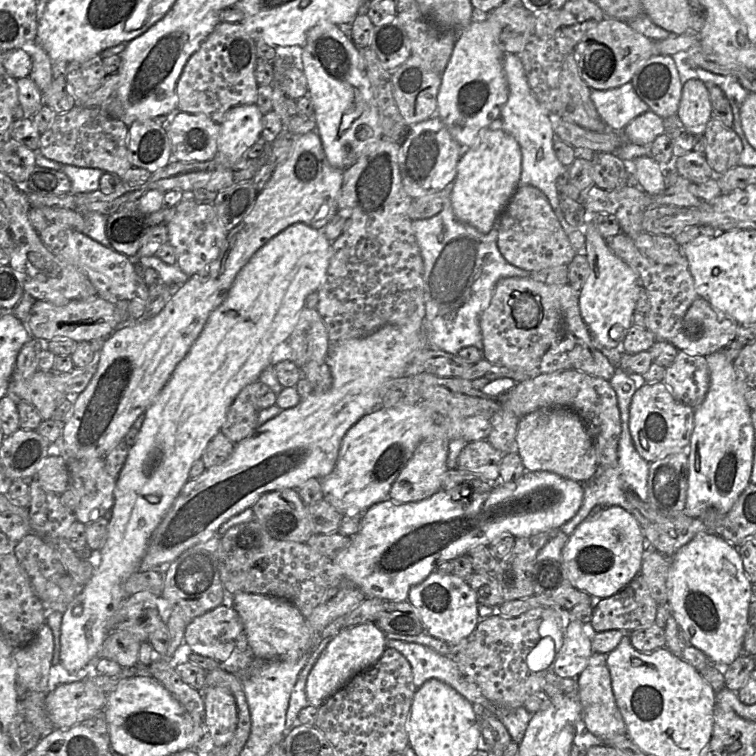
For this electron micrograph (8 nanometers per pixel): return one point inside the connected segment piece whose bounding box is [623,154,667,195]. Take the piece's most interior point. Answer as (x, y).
(647, 171)

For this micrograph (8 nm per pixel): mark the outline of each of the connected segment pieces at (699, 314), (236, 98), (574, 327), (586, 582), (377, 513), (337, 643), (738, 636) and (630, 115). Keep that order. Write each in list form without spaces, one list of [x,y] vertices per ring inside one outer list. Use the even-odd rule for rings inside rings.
[[[698,297],[687,310],[680,330],[670,342],[679,351],[707,356],[734,341],[738,326],[732,317]]]
[[[220,22],[186,62],[177,81],[177,109],[190,114],[203,114],[220,124],[226,112],[240,105],[256,104],[258,83],[255,78],[257,60],[255,40],[242,23]]]
[[[507,277],[498,281],[489,306],[480,316],[483,357],[489,362],[524,374],[528,379],[563,370],[579,370],[611,380],[615,367],[596,347],[579,306],[579,292],[568,283],[546,285],[531,277]],[[521,294],[534,298],[540,307],[540,321],[530,329],[518,327],[512,314],[512,299]]]
[[[620,506],[603,509],[596,517],[581,522],[562,550],[561,562],[571,584],[593,599],[608,598],[639,573],[648,543],[636,518]]]
[[[538,471],[525,472],[515,483],[496,482],[496,485],[485,493],[473,493],[465,488],[465,485],[461,485],[450,490],[441,489],[418,502],[398,503],[386,499],[363,512],[359,531],[350,537],[348,546],[332,557],[332,562],[336,574],[358,587],[366,598],[407,601],[410,589],[423,582],[440,563],[467,555],[476,546],[489,546],[500,534],[510,533],[515,538],[523,538],[559,530],[579,511],[583,497],[583,483],[551,472]]]
[[[375,622],[341,630],[322,651],[308,675],[306,683],[308,703],[319,708],[353,676],[373,666],[384,653],[386,641],[385,633]]]
[[[712,533],[698,534],[670,559],[668,603],[688,644],[701,650],[721,668],[741,655],[749,627],[751,587],[737,547]]]
[[[631,81],[608,90],[591,89],[591,99],[608,128],[623,132],[649,106],[638,96]]]

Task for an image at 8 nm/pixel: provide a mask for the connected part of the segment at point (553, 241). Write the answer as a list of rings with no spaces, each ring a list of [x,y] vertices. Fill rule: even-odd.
[[[521,185],[515,191],[500,216],[498,233],[498,247],[503,257],[512,265],[529,272],[569,266],[578,254],[546,195],[531,185]]]

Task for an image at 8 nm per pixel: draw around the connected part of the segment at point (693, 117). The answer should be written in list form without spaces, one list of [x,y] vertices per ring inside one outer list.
[[[693,77],[684,81],[677,117],[679,124],[693,135],[704,134],[712,117],[712,103],[705,82]]]

